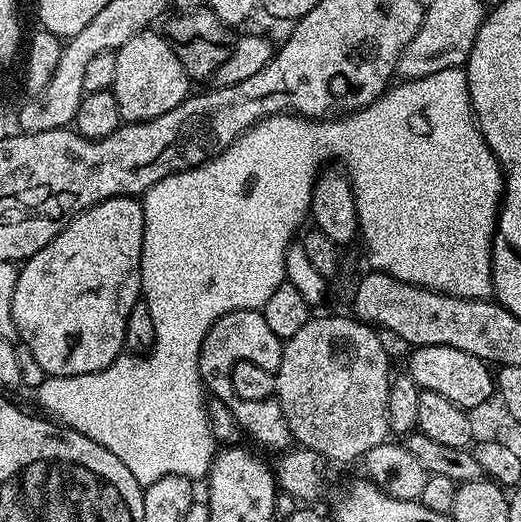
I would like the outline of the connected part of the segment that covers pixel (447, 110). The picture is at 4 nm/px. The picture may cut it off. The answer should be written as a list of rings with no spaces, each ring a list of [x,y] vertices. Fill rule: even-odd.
[[[464,67],[442,69],[438,73],[430,73],[421,79],[405,79],[389,86],[384,94],[379,95],[373,103],[358,111],[341,114],[339,117],[322,119],[305,119],[302,115],[269,115],[267,119],[259,119],[249,131],[242,132],[239,137],[218,157],[201,167],[191,167],[188,171],[179,171],[170,177],[162,177],[158,185],[144,192],[144,240],[142,241],[142,261],[140,262],[140,289],[142,302],[150,309],[150,321],[154,321],[154,345],[150,353],[124,353],[114,360],[109,367],[85,375],[70,377],[45,378],[38,388],[40,405],[53,420],[59,421],[72,431],[90,437],[90,441],[98,441],[142,485],[162,481],[162,477],[181,475],[193,481],[203,480],[212,468],[212,458],[216,456],[218,444],[212,435],[208,409],[206,406],[206,388],[200,378],[200,346],[206,333],[226,313],[235,311],[259,311],[270,301],[274,289],[285,282],[284,262],[288,247],[297,238],[298,232],[305,226],[312,206],[312,190],[317,175],[321,174],[322,166],[328,155],[337,155],[344,162],[343,174],[347,175],[352,184],[352,192],[356,198],[356,212],[360,222],[359,238],[364,238],[364,251],[368,254],[368,267],[381,271],[398,281],[406,281],[410,285],[425,287],[431,291],[440,291],[443,295],[453,295],[459,299],[486,299],[493,294],[492,289],[492,238],[496,232],[496,219],[500,216],[500,205],[504,198],[504,176],[500,174],[500,166],[482,133],[476,127],[476,118],[472,115],[472,102],[468,92],[468,73]]]

